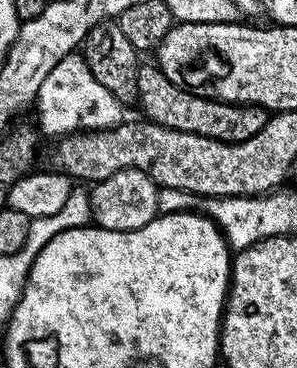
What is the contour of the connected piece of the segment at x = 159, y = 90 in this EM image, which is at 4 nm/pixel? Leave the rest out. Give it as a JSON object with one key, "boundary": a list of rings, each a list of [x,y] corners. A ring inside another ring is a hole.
{"boundary":[[[156,65],[138,66],[137,98],[145,110],[144,118],[150,123],[158,123],[171,129],[179,129],[183,133],[195,133],[199,137],[218,139],[224,143],[247,141],[247,137],[255,137],[263,129],[267,112],[264,107],[247,107],[240,103],[218,103],[215,99],[204,99],[198,95],[190,95],[178,89],[156,67]]]}

